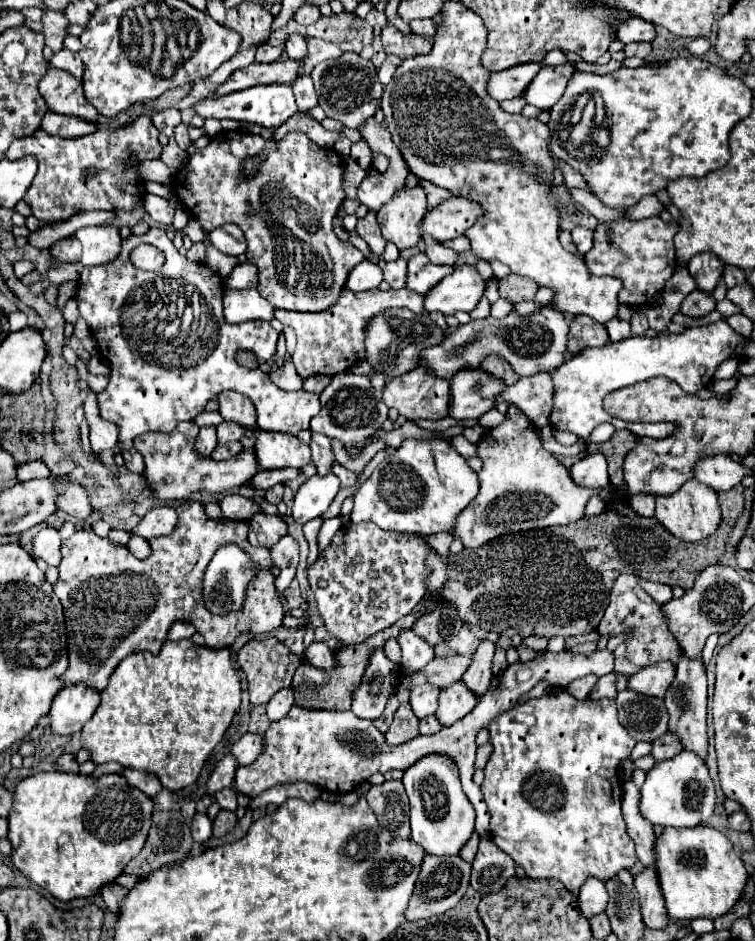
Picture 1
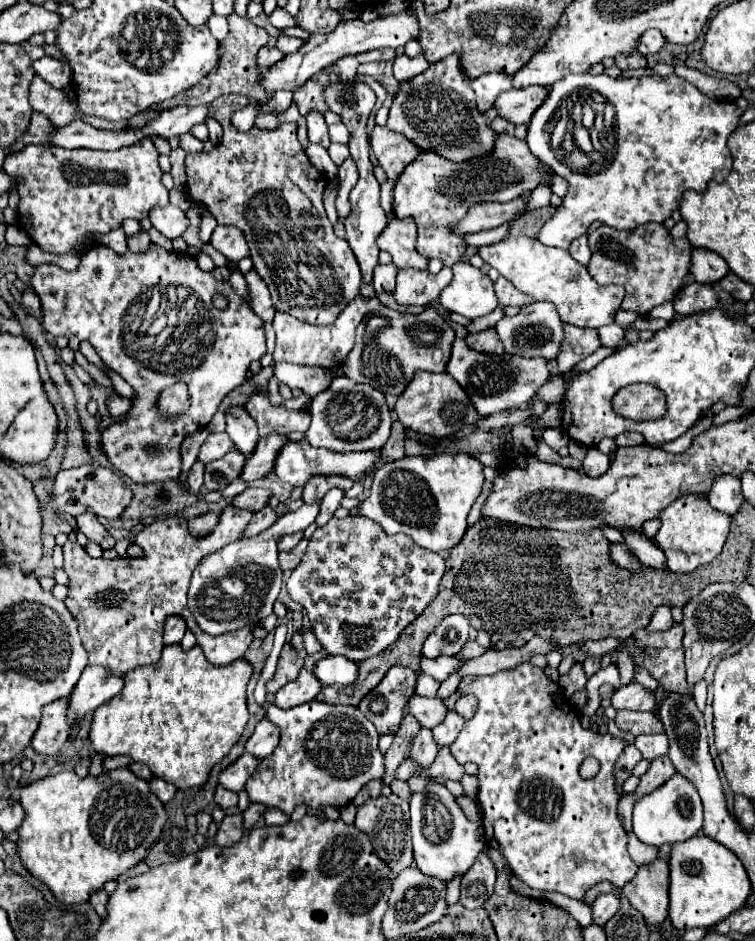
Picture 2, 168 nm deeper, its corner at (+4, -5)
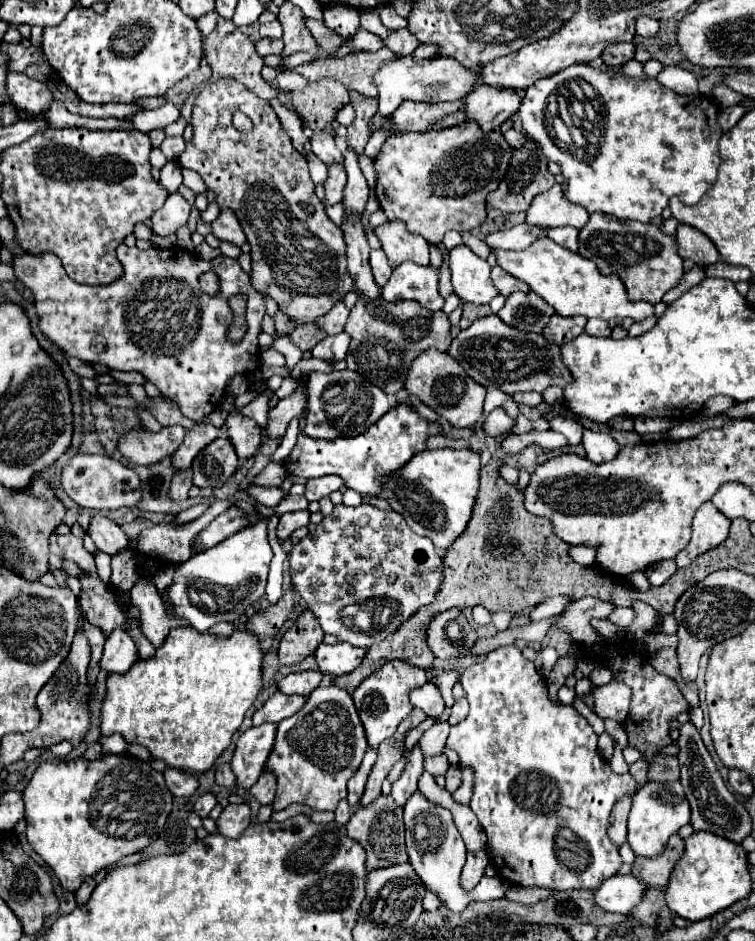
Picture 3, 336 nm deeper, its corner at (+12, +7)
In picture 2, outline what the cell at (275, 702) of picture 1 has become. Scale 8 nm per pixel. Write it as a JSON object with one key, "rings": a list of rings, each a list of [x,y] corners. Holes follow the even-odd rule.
{"rings":[[[301,669],[301,675],[295,681],[287,683],[281,691],[277,691],[275,705],[281,709],[287,709],[287,707],[309,703],[309,701],[317,699],[321,689],[323,689],[323,685],[319,683],[319,679],[313,673]]]}

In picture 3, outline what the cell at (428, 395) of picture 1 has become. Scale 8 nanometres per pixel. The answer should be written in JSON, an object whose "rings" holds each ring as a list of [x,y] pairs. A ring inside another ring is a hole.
{"rings":[[[427,349],[413,361],[409,375],[405,379],[405,389],[411,395],[419,397],[427,407],[437,411],[437,415],[449,421],[453,427],[471,427],[483,415],[485,387],[469,379],[455,359],[437,349]]]}

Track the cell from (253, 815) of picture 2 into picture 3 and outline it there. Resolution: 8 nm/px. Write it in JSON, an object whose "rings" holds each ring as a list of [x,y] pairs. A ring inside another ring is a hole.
{"rings":[[[261,773],[257,783],[249,789],[249,795],[257,799],[261,805],[267,805],[275,797],[275,777],[271,773]]]}

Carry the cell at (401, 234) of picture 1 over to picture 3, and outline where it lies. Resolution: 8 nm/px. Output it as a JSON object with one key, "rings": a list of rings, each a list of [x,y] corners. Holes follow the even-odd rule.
{"rings":[[[389,221],[385,225],[375,227],[373,231],[383,243],[383,251],[391,267],[397,267],[403,261],[413,261],[419,265],[429,263],[429,243],[423,237],[411,235],[405,223]]]}

